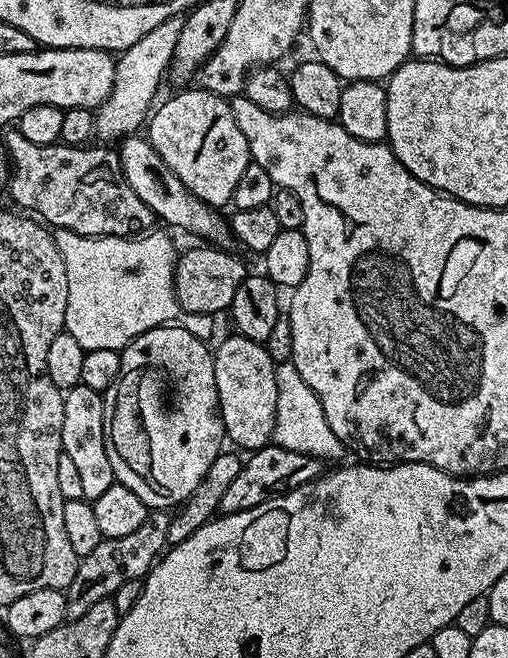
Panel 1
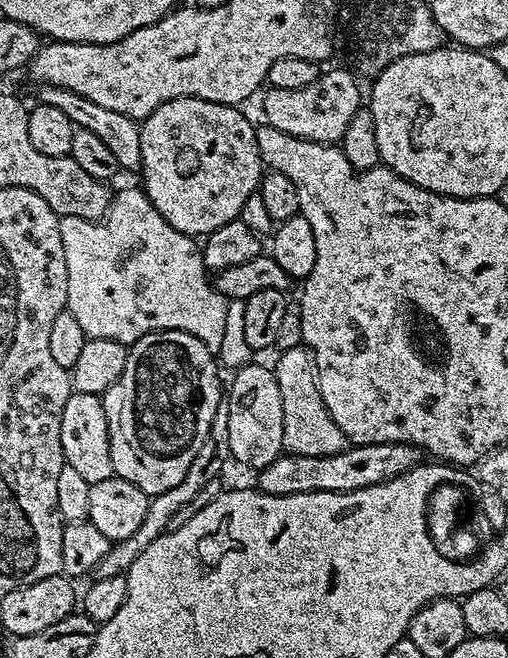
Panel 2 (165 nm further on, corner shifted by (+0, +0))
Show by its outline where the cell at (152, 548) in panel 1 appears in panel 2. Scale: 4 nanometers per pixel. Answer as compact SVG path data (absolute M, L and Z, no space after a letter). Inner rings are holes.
M221 402L214 414L214 422L210 422L210 434L206 434L206 442L202 442L198 454L194 454L194 462L190 462L190 470L186 470L186 478L182 478L182 482L178 482L178 486L149 499L146 518L142 518L138 530L134 530L134 534L130 534L130 538L122 538L112 543L110 550L106 550L102 562L98 562L94 573L95 579L101 580L125 575L130 570L130 566L134 566L138 554L142 554L142 550L146 550L146 546L150 546L150 542L154 542L154 538L169 531L174 514L182 506L186 506L186 502L191 502L202 491L202 486L206 486L206 482L220 480L223 477L224 467L230 464L231 454L228 405Z

